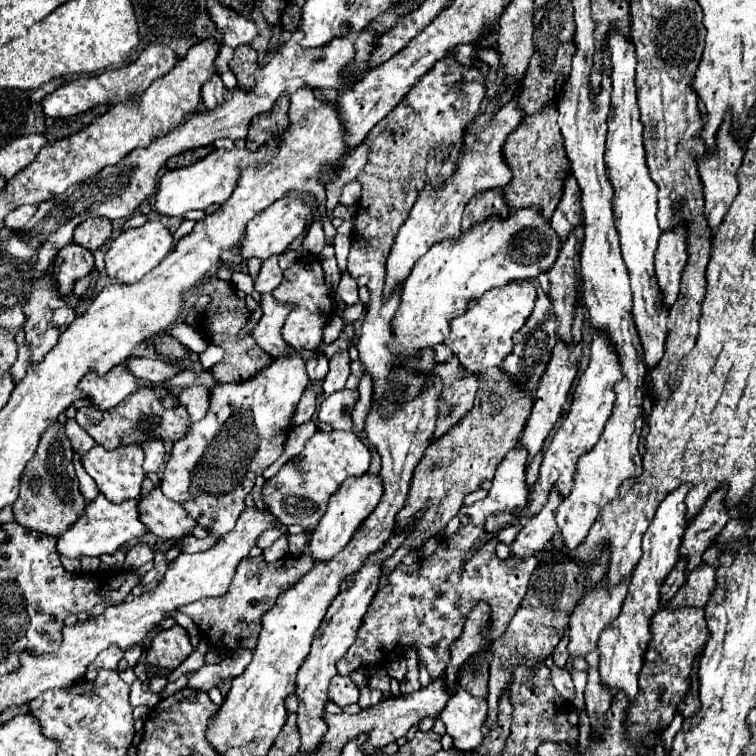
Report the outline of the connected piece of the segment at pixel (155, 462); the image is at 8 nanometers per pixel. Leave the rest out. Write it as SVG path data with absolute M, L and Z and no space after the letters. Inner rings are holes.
M150 440L142 444L144 448L144 472L158 472L164 458L166 458L166 448L162 444L162 440Z

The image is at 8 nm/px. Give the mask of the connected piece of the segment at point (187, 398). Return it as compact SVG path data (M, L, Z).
M190 386L190 388L184 388L180 392L178 400L180 400L182 406L186 406L192 422L198 422L206 416L206 412L208 412L208 392L210 392L210 388L206 388L206 386Z

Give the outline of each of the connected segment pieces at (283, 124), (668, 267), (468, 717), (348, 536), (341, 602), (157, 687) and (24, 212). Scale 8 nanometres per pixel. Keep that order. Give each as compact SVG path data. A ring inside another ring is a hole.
M280 96L272 112L256 116L250 122L250 130L246 136L248 150L258 150L260 146L266 146L266 142L284 136L284 132L288 130L288 106L290 106L290 98Z
M684 224L676 228L676 232L664 232L660 236L660 244L656 250L656 278L664 292L664 302L672 306L678 296L680 272L686 264L686 240L684 240Z
M456 688L454 696L444 706L440 718L446 724L446 732L452 736L454 746L460 750L474 750L484 738L484 718L486 718L486 700L476 698Z
M360 476L360 478L348 478L338 492L332 494L330 504L326 514L322 516L322 520L318 522L318 526L314 528L312 536L310 536L310 554L314 558L314 562L324 562L324 560L332 560L332 556L336 556L336 552L340 552L340 548L344 548L344 544L348 544L348 540L352 540L352 536L356 534L356 528L360 528L360 524L372 514L372 510L376 508L376 504L380 502L382 496L382 484L380 484L380 476Z
M404 532L392 536L384 548L380 548L378 552L374 552L364 566L360 568L360 572L348 576L348 590L342 590L340 596L336 596L336 600L332 602L332 608L328 608L328 614L324 616L324 622L320 626L320 632L316 632L314 642L312 642L312 650L308 654L308 658L304 660L304 666L298 672L296 678L296 696L300 698L300 708L298 708L298 732L300 732L300 752L308 754L314 752L316 748L320 748L322 740L324 740L324 732L326 724L324 724L324 710L326 704L330 702L328 698L328 686L330 680L338 674L336 664L338 660L342 660L348 652L348 648L352 646L352 642L356 640L356 632L362 624L364 612L368 610L368 604L372 602L374 592L378 590L378 578L380 578L380 564L394 554L394 550L404 542Z
M154 674L148 678L148 684L146 684L146 690L148 692L154 692L154 694L160 694L164 690L164 686L168 684L168 678L166 676L160 676L160 674Z
M20 206L20 208L12 210L12 212L6 216L4 224L6 224L6 228L18 232L20 228L26 228L26 224L28 224L28 220L32 218L34 212L36 212L36 206Z

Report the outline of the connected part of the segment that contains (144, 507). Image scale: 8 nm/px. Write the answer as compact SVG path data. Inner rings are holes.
M158 486L148 496L140 496L140 520L162 540L180 540L196 528L196 520L180 504L168 500Z

